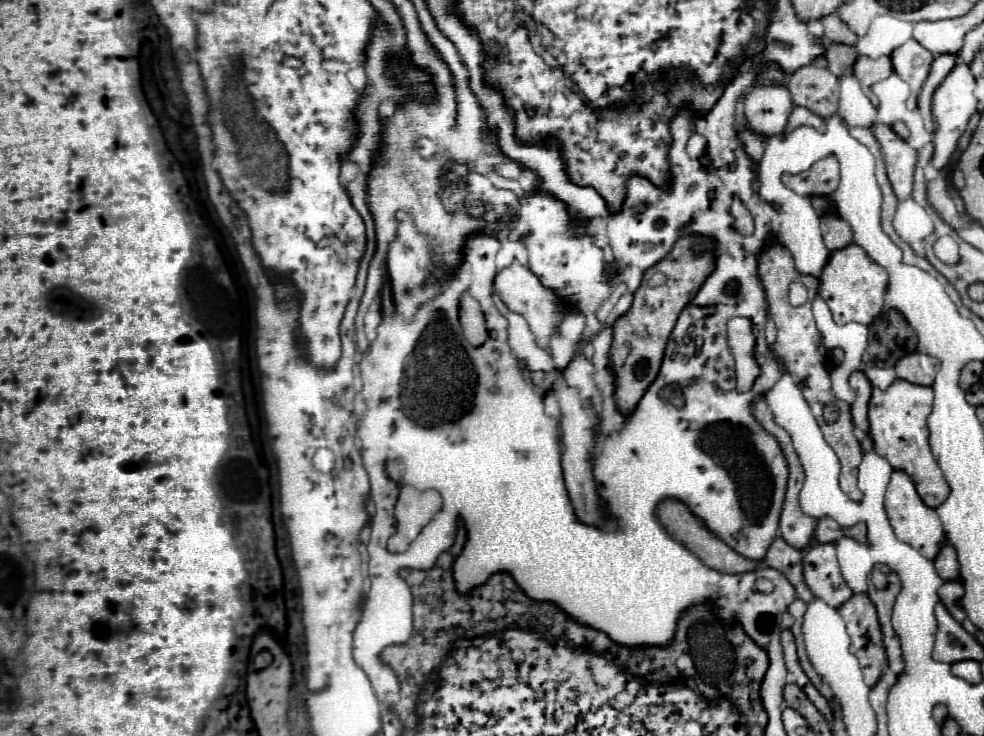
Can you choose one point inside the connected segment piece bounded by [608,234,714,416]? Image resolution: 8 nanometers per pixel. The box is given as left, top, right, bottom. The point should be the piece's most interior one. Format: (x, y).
(640, 336)

